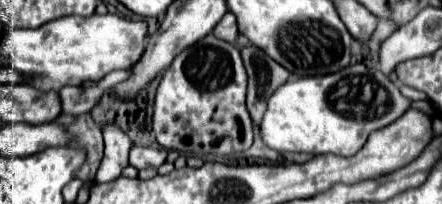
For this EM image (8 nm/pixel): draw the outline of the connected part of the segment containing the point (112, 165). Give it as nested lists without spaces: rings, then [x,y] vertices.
[[[105,124],[103,128],[103,138],[105,138],[105,156],[103,162],[97,170],[95,184],[111,182],[121,176],[121,170],[129,166],[129,150],[131,150],[131,140],[125,136],[125,132],[119,130],[117,124]]]

